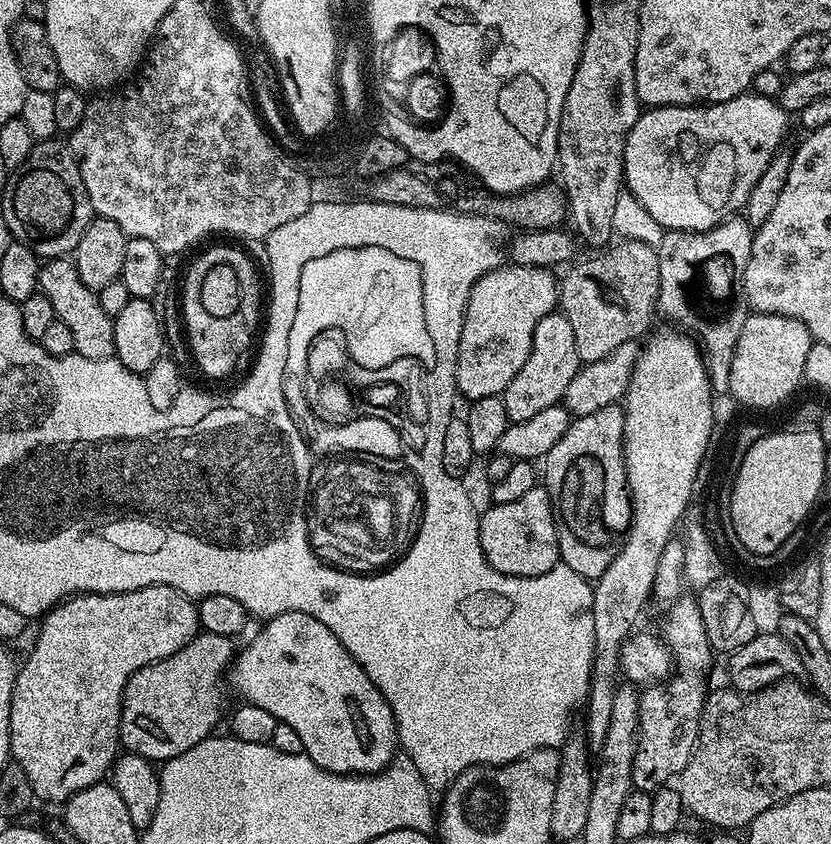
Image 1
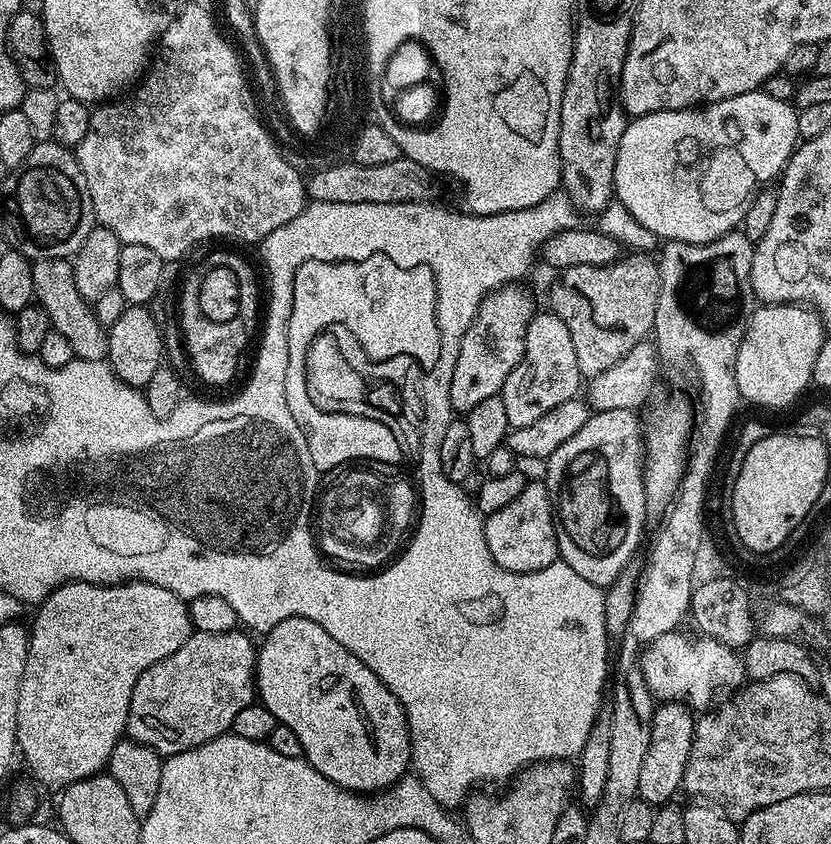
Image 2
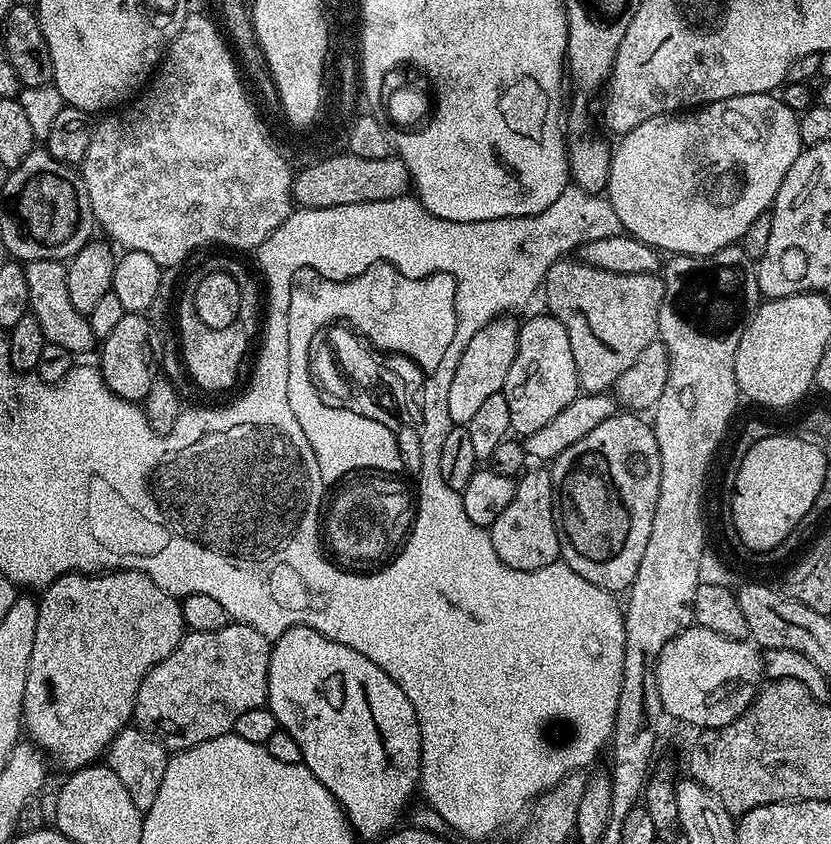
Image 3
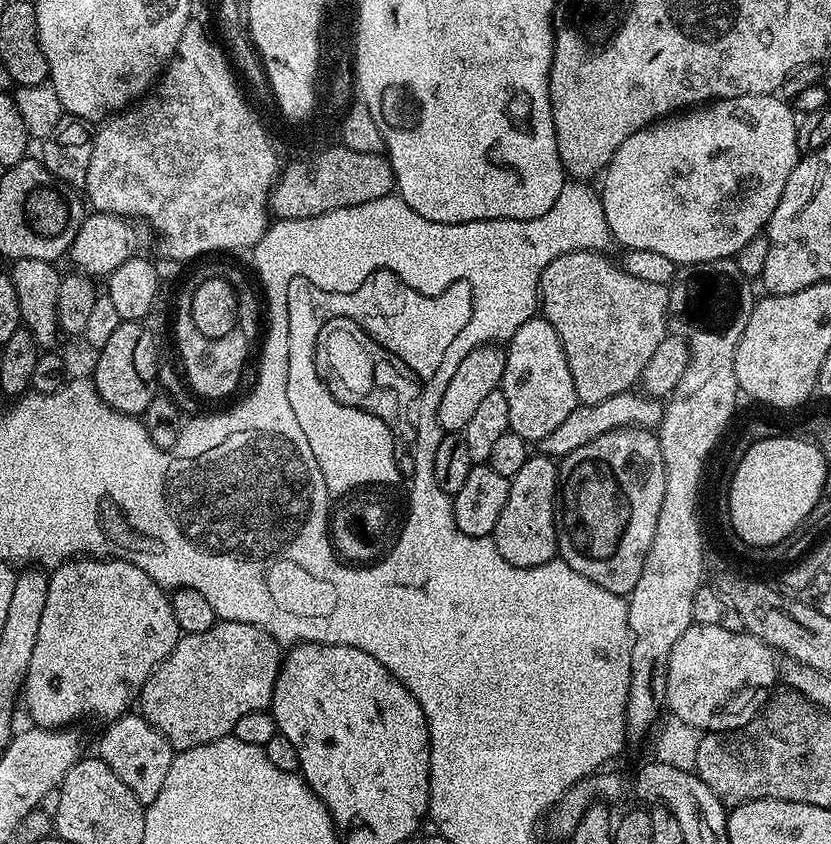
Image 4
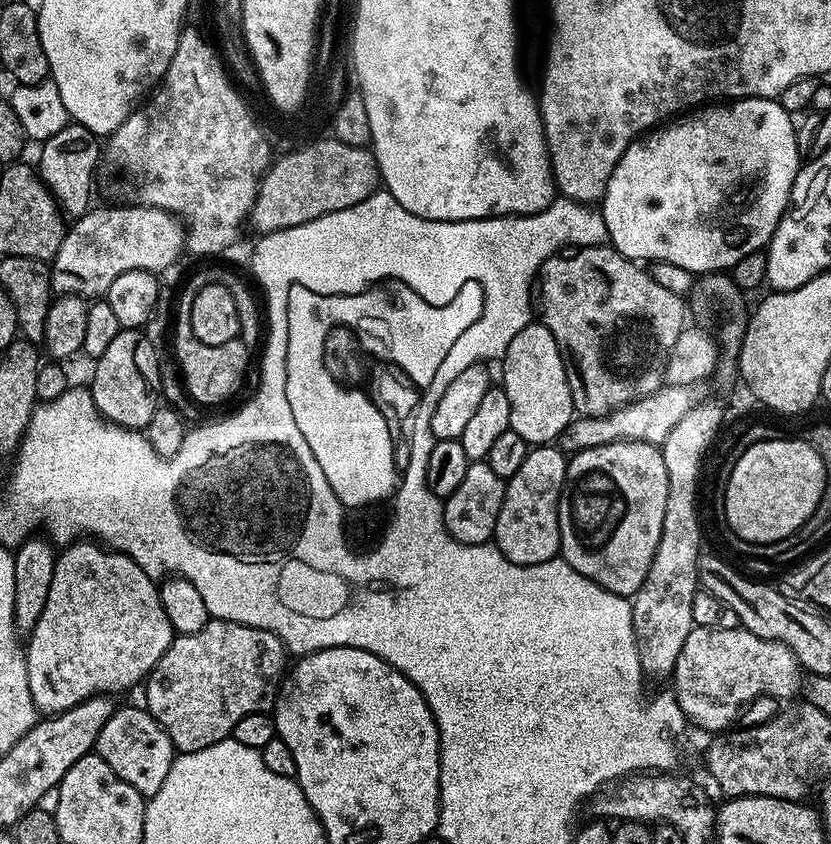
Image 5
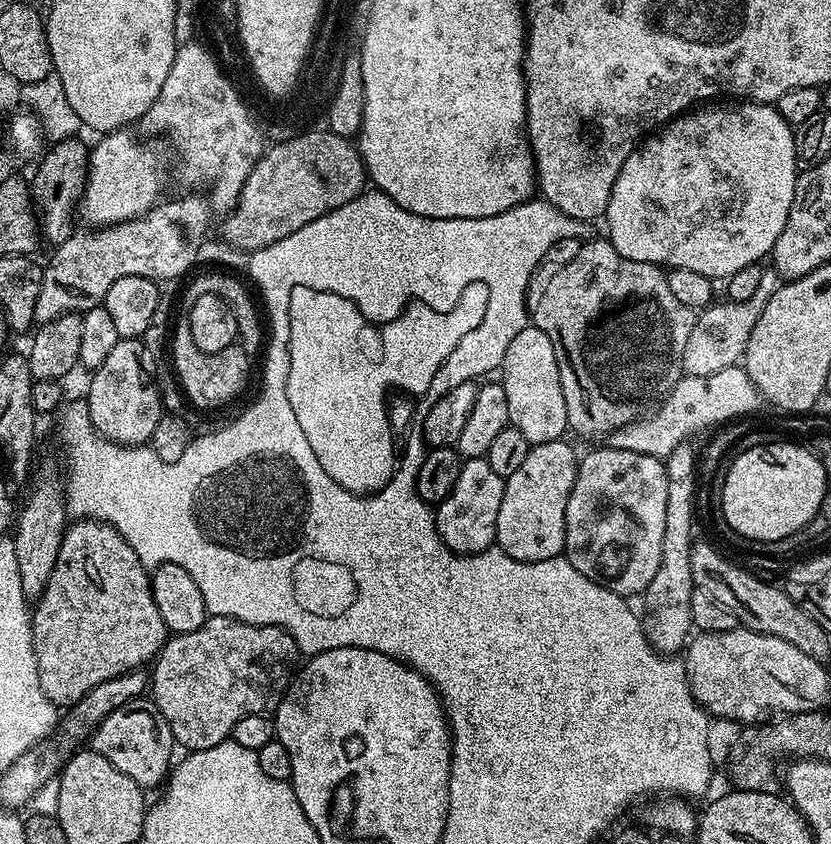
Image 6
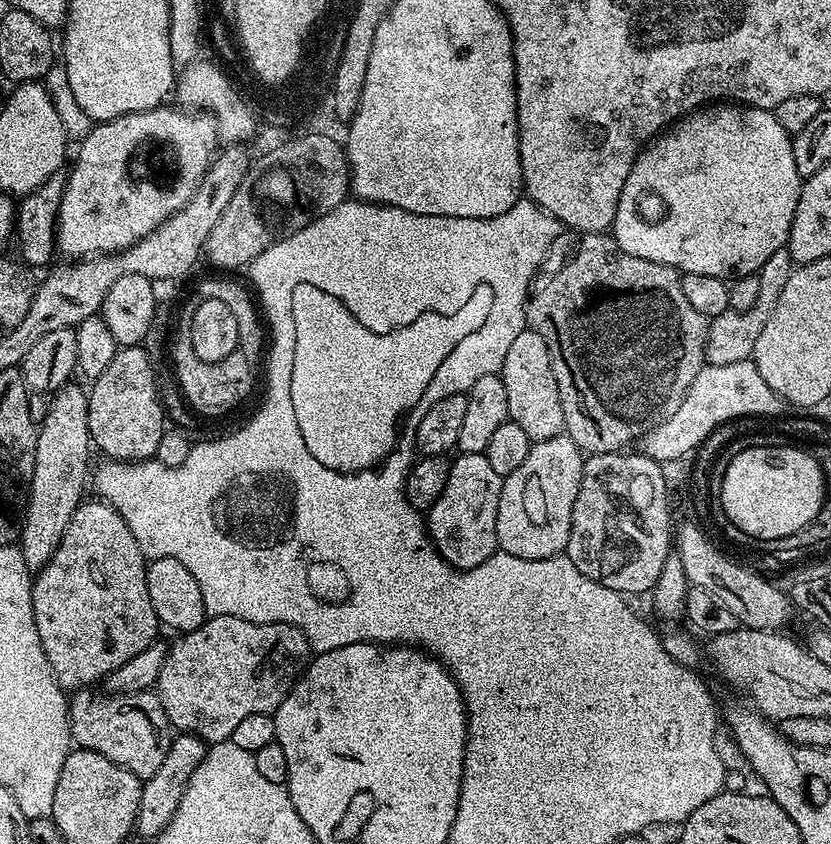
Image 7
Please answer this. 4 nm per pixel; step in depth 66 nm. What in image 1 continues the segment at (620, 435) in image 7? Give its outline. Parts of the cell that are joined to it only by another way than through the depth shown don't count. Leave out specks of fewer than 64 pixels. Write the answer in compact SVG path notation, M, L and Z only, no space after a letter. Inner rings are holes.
M621 239L616 243L604 250L609 252L581 266L580 288L561 287L558 292L559 311L574 330L574 342L584 364L606 358L622 342L639 341L653 327L652 315L658 312L660 275L656 248L641 240Z

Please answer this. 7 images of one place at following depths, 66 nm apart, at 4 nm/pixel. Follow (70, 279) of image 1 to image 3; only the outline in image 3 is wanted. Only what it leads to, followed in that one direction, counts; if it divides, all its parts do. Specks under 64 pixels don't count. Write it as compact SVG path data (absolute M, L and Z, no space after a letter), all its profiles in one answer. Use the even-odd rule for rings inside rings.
M29 260L24 264L26 287L30 290L28 307L30 314L42 328L45 341L73 354L88 352L97 347L98 341L85 313L74 310L66 291L67 267L58 260Z

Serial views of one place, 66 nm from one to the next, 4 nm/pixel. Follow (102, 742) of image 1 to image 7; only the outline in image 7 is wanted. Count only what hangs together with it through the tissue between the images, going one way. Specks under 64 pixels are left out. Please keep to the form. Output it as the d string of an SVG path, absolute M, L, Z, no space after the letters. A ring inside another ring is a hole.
M99 498L85 499L76 507L58 550L54 550L50 562L35 573L32 581L32 605L38 638L61 688L79 690L95 685L95 680L96 683L103 681L105 676L118 670L122 662L130 662L134 654L146 650L146 646L158 639L156 628L161 627L161 622L154 614L150 590L146 590L147 573L146 557L117 508Z

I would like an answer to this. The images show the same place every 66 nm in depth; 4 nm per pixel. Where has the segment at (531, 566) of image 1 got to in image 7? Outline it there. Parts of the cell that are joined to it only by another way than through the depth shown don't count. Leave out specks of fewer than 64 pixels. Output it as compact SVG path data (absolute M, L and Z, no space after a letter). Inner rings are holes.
M567 434L533 443L530 454L526 454L525 460L522 461L522 466L518 466L518 470L504 477L502 494L498 498L498 526L496 527L496 543L499 551L514 554L514 558L541 560L559 556L567 549L572 529L574 498L578 498L585 459L585 453Z

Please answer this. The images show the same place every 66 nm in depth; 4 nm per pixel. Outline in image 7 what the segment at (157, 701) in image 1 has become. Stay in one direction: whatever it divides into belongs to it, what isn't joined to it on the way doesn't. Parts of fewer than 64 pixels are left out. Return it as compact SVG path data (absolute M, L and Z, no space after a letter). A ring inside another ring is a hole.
M208 616L204 624L198 626L198 630L190 630L177 635L175 639L177 640L171 641L166 654L166 662L162 662L162 674L158 678L154 691L160 697L160 705L166 714L169 725L177 733L196 736L208 746L221 744L223 740L232 739L234 730L242 722L242 718L247 718L250 714L275 713L277 706L286 698L286 694L292 689L293 684L296 683L300 673L304 671L310 660L308 640L302 634L302 630L298 630L293 624L259 624L258 622L246 622L246 618Z

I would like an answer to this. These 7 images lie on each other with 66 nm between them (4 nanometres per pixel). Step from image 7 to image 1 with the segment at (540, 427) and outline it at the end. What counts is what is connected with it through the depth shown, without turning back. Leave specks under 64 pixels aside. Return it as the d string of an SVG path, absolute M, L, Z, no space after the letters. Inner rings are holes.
M551 312L542 318L542 322L538 322L530 346L530 358L526 358L522 370L514 374L514 382L510 382L510 386L506 386L502 393L509 421L513 424L526 422L526 418L534 418L534 414L539 414L541 410L561 403L566 394L566 386L570 386L570 381L574 374L578 374L580 367L582 361L570 322L563 312Z

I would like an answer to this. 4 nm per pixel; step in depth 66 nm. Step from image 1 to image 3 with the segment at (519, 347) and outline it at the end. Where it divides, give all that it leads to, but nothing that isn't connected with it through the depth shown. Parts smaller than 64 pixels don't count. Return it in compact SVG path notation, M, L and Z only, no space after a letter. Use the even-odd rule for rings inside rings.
M497 318L482 326L482 330L478 330L478 334L470 338L462 358L458 358L458 366L446 394L446 410L453 425L467 426L484 399L490 398L490 394L504 391L506 374L510 370L510 362L514 362L520 333L517 321L512 320L515 319Z

